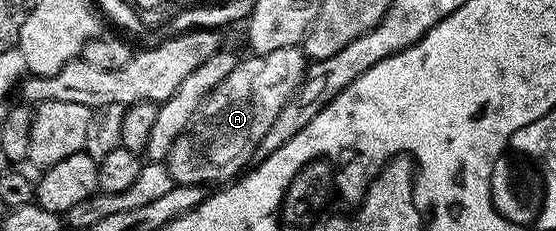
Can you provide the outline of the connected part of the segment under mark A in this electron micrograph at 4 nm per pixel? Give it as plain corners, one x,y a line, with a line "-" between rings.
301,46
276,49
272,53
263,55
251,54
249,58
239,61
236,69
232,69
232,73
228,73
228,77
224,77
224,81
220,81
220,85
216,85
212,93
208,93
208,97
195,113
194,120
187,125
184,133
180,133
180,137
176,137
172,149
166,154
164,160
166,172
173,177
175,184
202,187
207,185
206,183
222,185
233,180
254,159
256,145
260,145
264,133
272,129
272,121
276,121
276,113
284,109
284,105
302,84
308,66
308,60

